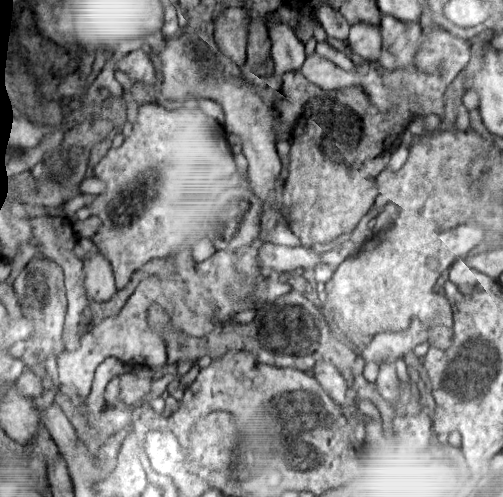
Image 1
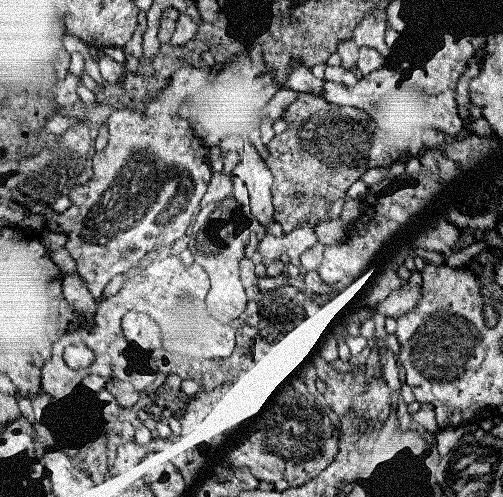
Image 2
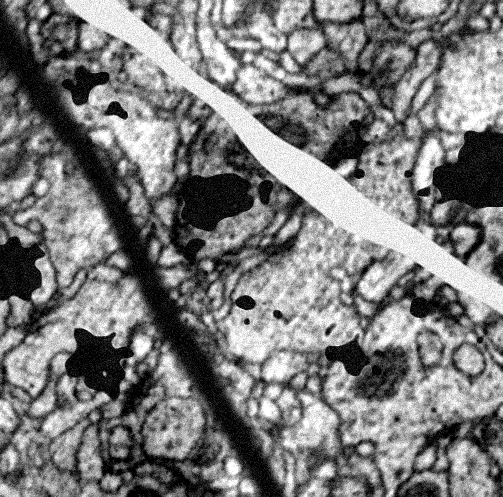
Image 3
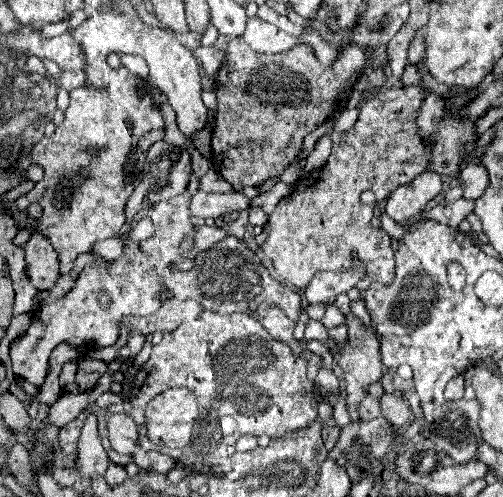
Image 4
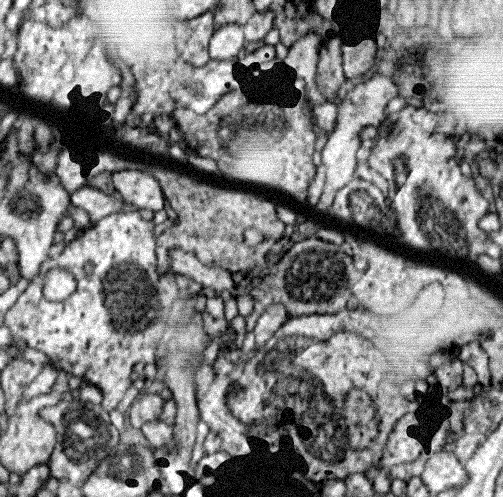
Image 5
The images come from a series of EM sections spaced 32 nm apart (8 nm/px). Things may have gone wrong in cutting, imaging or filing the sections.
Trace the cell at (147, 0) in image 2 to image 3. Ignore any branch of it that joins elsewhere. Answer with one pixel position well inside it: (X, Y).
(38, 9)

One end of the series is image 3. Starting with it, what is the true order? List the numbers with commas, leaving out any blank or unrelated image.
3, 4, 1, 5, 2

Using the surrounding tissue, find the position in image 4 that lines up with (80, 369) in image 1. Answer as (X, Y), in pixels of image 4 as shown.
(32, 358)

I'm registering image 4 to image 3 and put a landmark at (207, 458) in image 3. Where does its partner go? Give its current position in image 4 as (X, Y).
(210, 444)

